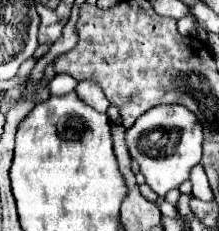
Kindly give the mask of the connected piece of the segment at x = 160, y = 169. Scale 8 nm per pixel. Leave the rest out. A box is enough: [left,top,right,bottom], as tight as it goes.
[125,104,203,198]

